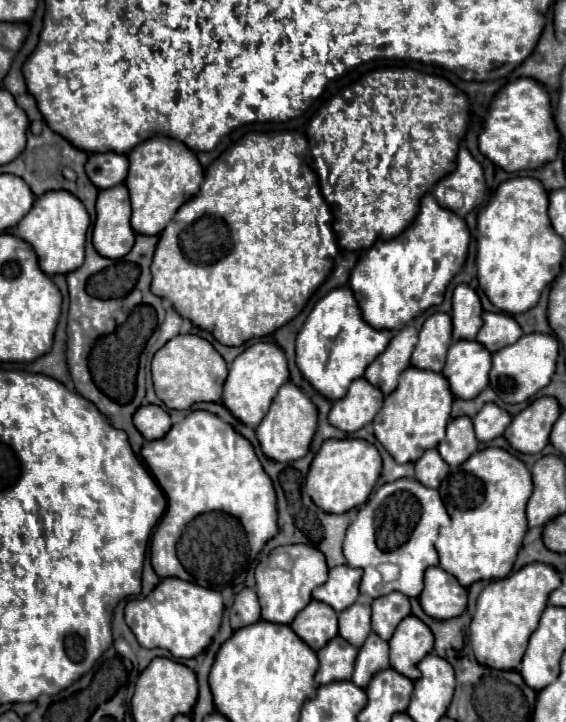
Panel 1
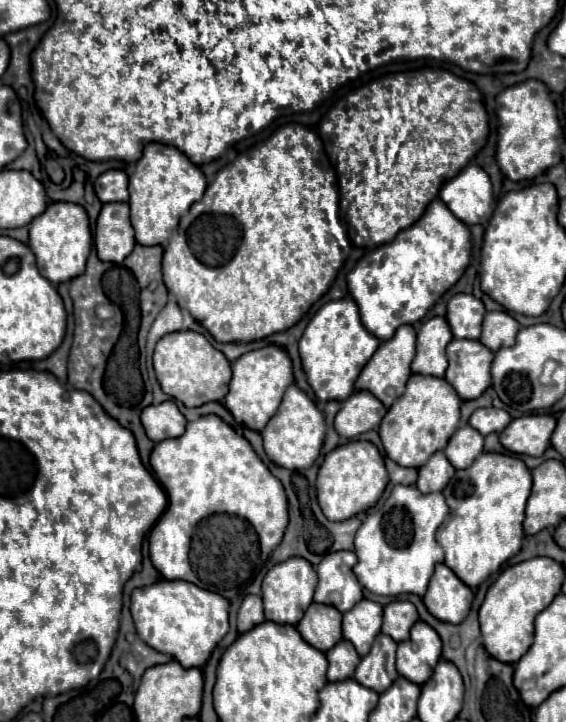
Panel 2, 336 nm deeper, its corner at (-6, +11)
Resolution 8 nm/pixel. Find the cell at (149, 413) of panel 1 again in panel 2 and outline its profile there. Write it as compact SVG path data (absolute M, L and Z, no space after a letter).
M168 400L162 404L152 404L142 410L142 426L152 442L162 442L166 438L178 438L186 430L186 418L180 414L178 406Z

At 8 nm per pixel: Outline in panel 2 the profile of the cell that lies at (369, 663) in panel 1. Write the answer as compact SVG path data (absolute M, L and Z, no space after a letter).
M378 634L372 644L372 650L358 664L354 680L382 694L398 678L394 662L396 662L396 642L390 640L390 636L386 634Z

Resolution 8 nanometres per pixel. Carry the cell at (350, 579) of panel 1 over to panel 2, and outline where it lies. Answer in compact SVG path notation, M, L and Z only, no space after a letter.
M342 550L330 552L316 566L318 586L314 602L348 612L358 600L362 600L362 586L358 584L352 566L356 564L356 554Z

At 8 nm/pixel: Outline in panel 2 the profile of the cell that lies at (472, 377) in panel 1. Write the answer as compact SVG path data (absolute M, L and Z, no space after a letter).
M454 338L448 344L446 354L448 354L448 362L450 362L450 366L446 370L446 380L454 386L458 396L462 400L474 400L478 396L482 396L482 392L490 386L490 364L494 360L494 354L478 340L458 340L458 338Z

